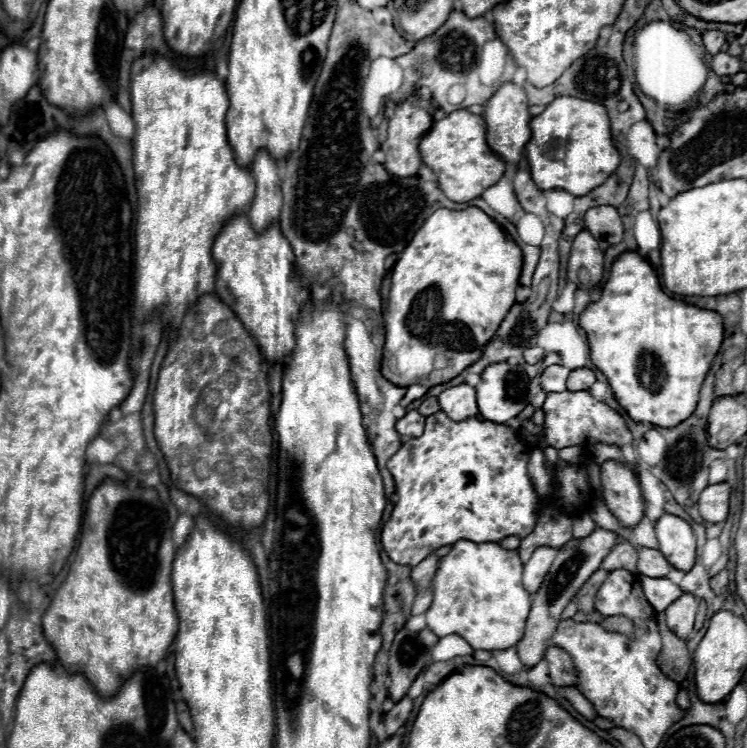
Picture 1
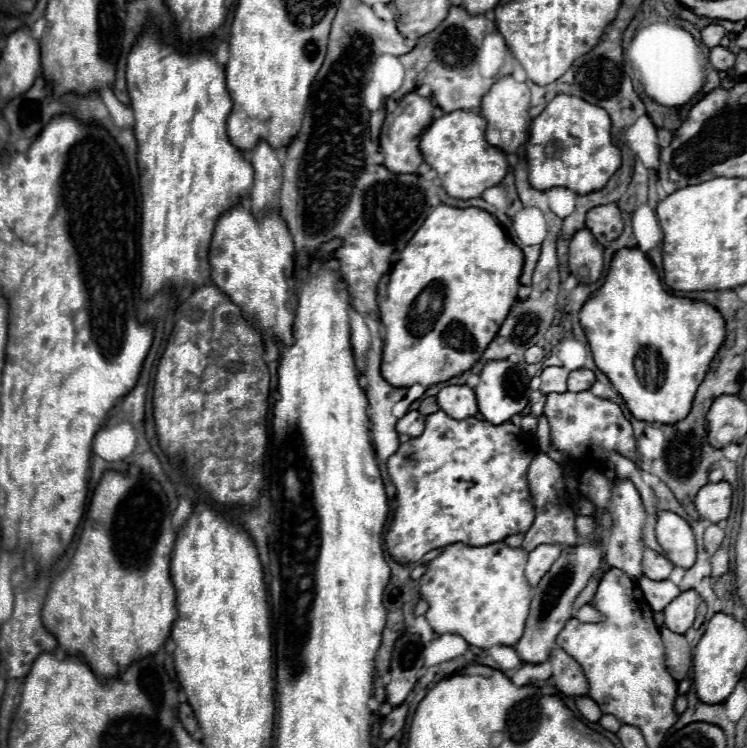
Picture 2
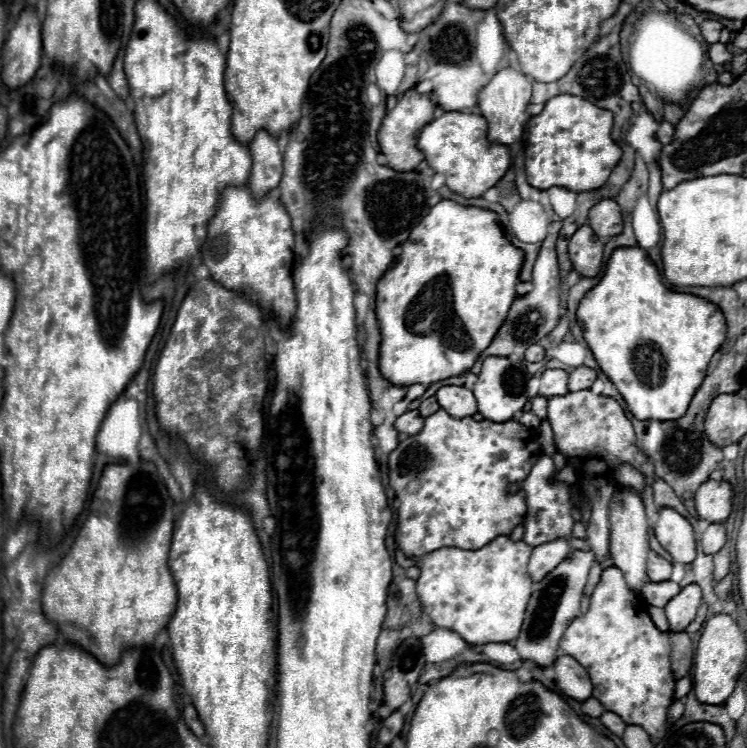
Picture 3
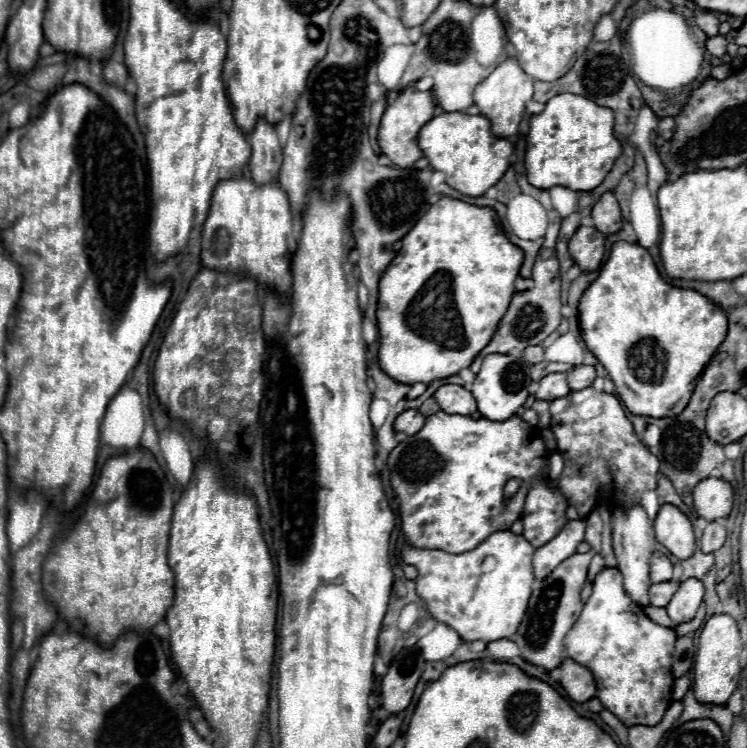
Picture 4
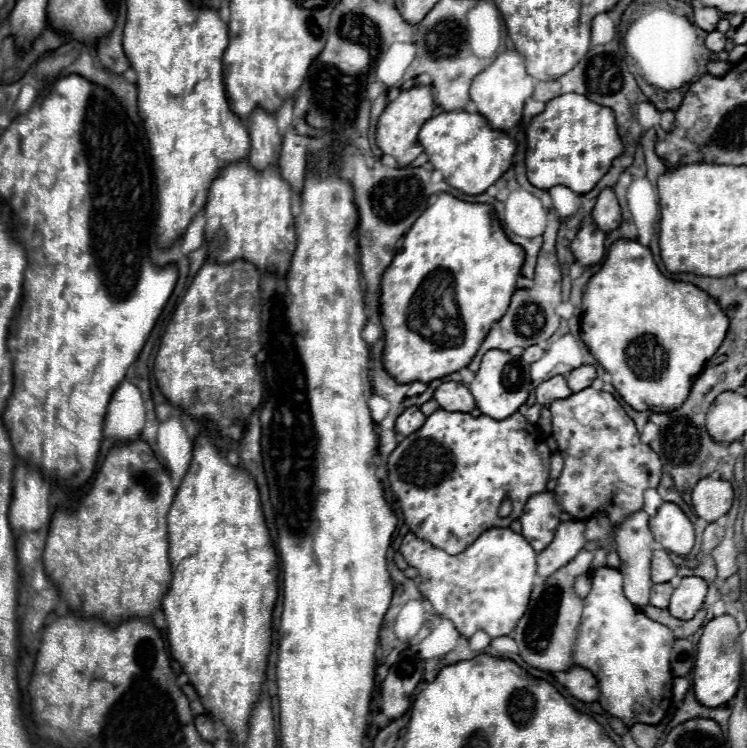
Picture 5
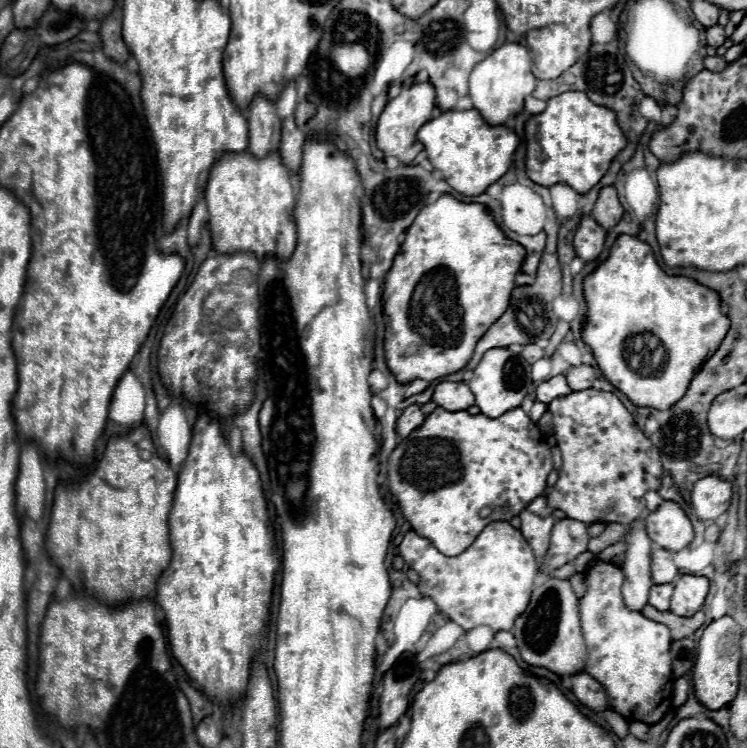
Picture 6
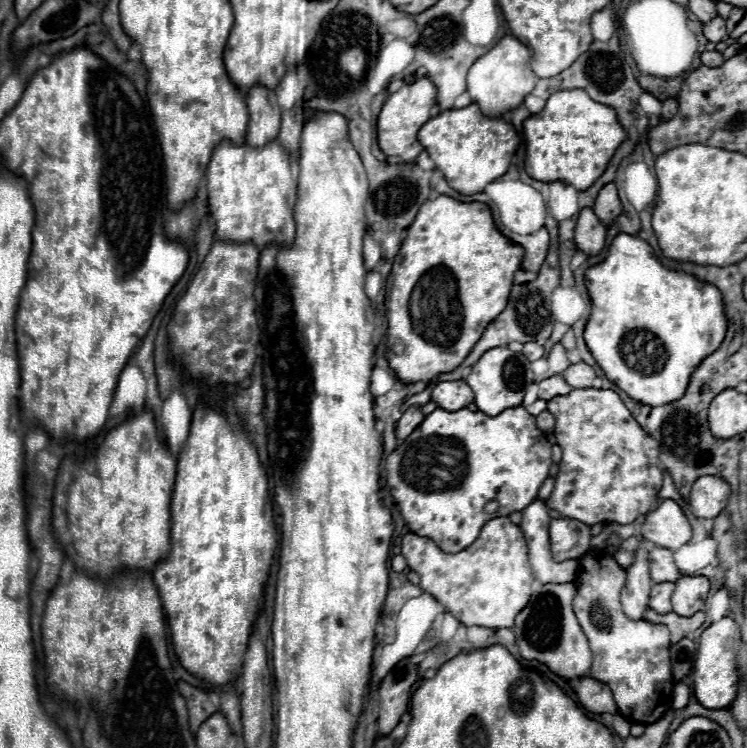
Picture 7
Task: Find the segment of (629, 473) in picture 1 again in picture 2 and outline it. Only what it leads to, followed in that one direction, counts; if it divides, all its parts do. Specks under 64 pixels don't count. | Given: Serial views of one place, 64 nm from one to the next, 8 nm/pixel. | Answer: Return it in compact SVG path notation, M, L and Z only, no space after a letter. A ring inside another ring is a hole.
M606 462L604 476L610 480L610 486L612 486L612 490L610 490L610 502L608 502L608 512L612 514L612 520L614 520L614 526L612 526L608 542L606 542L606 556L604 558L606 558L606 564L610 568L620 568L632 580L638 580L642 576L642 554L646 550L646 546L640 540L640 532L642 532L642 526L646 522L646 510L642 506L640 492L636 490L636 486L628 478L620 480L616 476L614 464Z

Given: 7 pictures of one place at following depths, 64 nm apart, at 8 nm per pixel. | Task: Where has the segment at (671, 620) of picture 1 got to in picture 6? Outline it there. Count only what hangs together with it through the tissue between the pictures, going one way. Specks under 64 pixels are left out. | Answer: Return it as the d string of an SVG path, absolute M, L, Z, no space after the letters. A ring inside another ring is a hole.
M594 560L586 570L586 582L588 590L580 598L582 636L588 652L584 672L604 686L610 708L628 722L660 722L670 706L674 686L670 668L670 629L648 620L642 612L632 612L626 608L620 594L624 576L618 566ZM684 574L680 576L674 588L670 612L684 618L694 616L698 610L702 610L706 594L708 594L708 580L704 576Z

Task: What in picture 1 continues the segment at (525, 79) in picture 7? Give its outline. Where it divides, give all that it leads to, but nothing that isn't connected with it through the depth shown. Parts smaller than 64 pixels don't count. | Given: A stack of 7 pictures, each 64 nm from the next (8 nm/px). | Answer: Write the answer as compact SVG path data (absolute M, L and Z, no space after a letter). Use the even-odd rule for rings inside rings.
M502 84L494 96L486 102L486 112L484 112L484 120L486 120L486 126L488 126L488 134L486 134L486 140L488 140L488 146L490 150L502 158L504 162L508 164L514 164L518 166L520 160L524 158L522 152L524 152L524 144L530 140L530 120L532 116L528 114L528 98L526 98L526 92L522 86L516 86L516 84Z

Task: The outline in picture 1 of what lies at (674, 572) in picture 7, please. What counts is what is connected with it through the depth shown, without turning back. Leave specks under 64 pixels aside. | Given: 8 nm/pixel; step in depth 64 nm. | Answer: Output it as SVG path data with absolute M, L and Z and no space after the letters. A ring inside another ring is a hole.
M640 548L636 572L642 576L650 576L650 578L664 578L670 572L670 564L658 550Z

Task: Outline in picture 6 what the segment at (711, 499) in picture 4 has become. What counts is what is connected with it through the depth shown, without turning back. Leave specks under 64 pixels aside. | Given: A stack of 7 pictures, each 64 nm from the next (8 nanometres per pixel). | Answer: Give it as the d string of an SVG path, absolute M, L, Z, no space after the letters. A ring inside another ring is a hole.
M716 476L700 478L692 488L692 508L696 510L700 520L716 520L720 514L728 510L730 498L730 482Z

